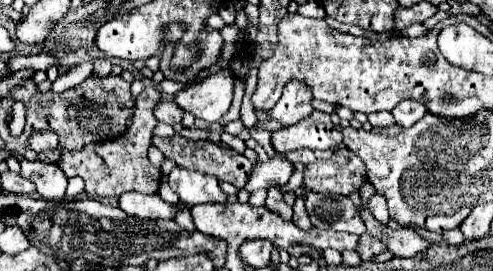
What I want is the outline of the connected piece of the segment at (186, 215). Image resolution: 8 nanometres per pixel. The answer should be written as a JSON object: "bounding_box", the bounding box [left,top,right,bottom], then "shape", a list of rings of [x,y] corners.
{"bounding_box":[173,209,195,233],"shape":[[[183,209],[181,213],[177,213],[177,217],[175,217],[173,221],[175,221],[181,229],[185,229],[185,231],[189,231],[189,233],[195,231],[195,223],[193,223],[193,217],[191,217],[189,209]]]}

